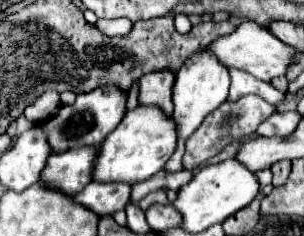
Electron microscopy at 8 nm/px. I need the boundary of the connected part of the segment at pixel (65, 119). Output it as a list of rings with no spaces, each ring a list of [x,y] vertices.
[[[102,86],[102,88],[94,88],[92,92],[86,94],[78,94],[76,102],[72,106],[62,106],[60,112],[50,118],[48,122],[42,124],[44,132],[50,138],[50,146],[52,152],[66,152],[74,146],[84,146],[84,144],[92,144],[92,146],[100,146],[102,140],[120,124],[120,120],[126,114],[126,98],[128,94],[122,92],[120,88],[114,86]]]

